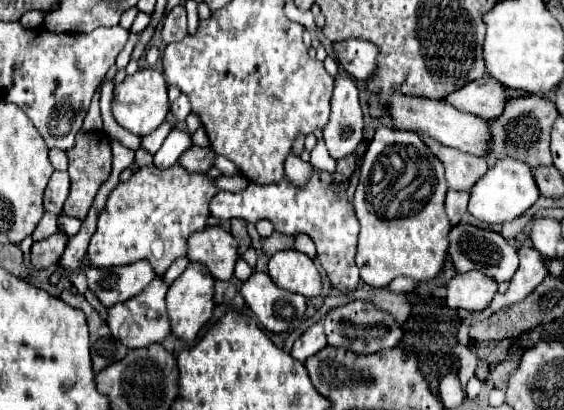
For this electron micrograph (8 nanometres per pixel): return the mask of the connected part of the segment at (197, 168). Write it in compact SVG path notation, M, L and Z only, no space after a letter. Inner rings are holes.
M193 146L191 150L187 150L183 156L181 156L181 164L187 168L187 170L193 170L193 172L207 172L213 162L215 162L215 152L211 148L199 148L199 146Z

